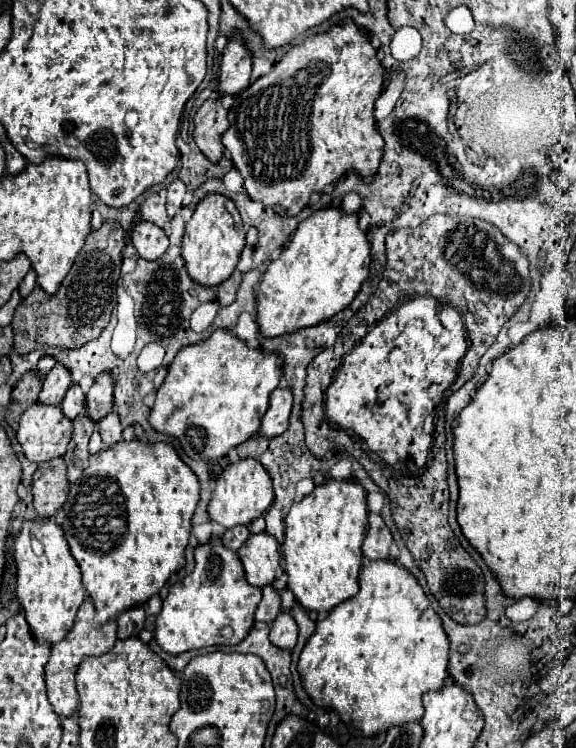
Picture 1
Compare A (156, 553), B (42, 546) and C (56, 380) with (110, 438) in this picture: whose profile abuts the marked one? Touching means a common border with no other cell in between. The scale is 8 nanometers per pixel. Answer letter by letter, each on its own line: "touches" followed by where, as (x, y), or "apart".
A: touches (114, 444)
B: apart
C: apart

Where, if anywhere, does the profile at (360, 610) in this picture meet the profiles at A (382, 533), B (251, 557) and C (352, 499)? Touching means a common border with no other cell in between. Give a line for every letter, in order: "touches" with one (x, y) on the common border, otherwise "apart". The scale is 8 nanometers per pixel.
A: touches (376, 558)
B: apart
C: touches (355, 593)

